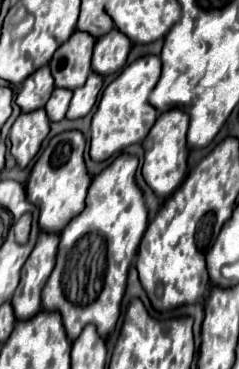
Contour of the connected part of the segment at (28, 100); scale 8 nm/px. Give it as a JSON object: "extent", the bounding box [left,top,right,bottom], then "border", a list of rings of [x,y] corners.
{"extent":[16,66,54,112],"border":[[[42,66],[24,80],[24,84],[16,96],[16,104],[22,108],[22,112],[32,112],[36,108],[44,108],[52,90],[54,90],[54,78],[50,74],[50,68]]]}

